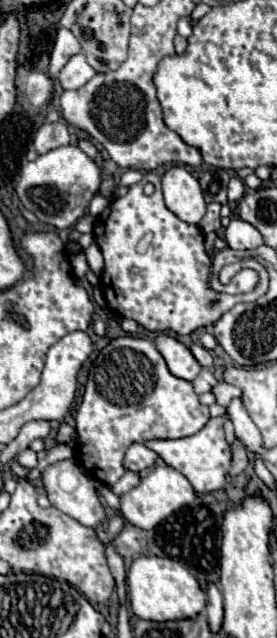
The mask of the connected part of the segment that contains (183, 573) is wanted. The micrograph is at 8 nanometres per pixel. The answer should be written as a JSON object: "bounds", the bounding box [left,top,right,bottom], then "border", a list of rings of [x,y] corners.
{"bounds":[127,556,205,622],"border":[[[141,556],[133,560],[127,570],[127,594],[131,602],[131,610],[137,618],[167,622],[179,618],[193,618],[195,614],[205,610],[205,592],[199,588],[195,576],[183,568],[179,562],[171,558],[157,556]]]}

